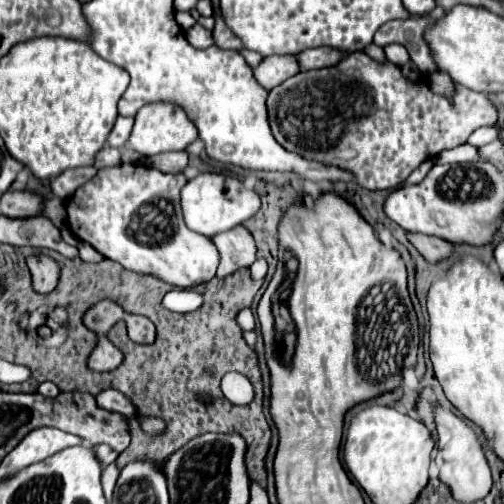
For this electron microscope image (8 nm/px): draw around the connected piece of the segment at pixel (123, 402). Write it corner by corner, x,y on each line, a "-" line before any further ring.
107,389
99,393
97,405
108,411
118,412
124,416
130,417
136,412
136,407
120,391

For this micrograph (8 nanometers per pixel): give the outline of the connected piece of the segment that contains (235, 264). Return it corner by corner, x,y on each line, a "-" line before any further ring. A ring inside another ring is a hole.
242,225
214,235
212,241
220,255
220,265
216,271
216,277
220,277
220,279
224,279
226,275
232,275
234,271
238,271
242,267
250,267
256,259
254,239
252,239
250,231
244,229

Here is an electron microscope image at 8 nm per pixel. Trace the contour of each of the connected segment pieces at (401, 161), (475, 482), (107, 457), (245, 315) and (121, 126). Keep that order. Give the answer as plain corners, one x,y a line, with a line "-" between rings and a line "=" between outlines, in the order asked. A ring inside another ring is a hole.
366,53
348,55
328,69
296,73
268,93
266,109
272,135
282,147
302,155
304,159
350,171
356,177
356,183
370,191
400,187
424,159
432,159
446,149
454,149
466,143
470,133
478,127
496,123
496,107
484,93
456,85
454,101
448,101
446,97
432,93
426,81
416,87
416,83
408,83
408,79
404,79
398,65
376,63
=
440,403
432,405
432,413
434,413
434,423
438,429
438,453
436,453
436,467
438,467
438,477
440,481
444,481
454,499
462,501
462,503
474,503
478,499
482,499
484,495
488,495
490,487
492,487
492,477
490,477
490,467
486,461
486,455
482,451
482,445
472,429
472,425
468,421
464,421
462,417
454,415
450,409
442,407
=
106,445
94,447
94,451
96,451
98,461
102,463
102,467
108,467
108,465
116,463
116,459
118,459
118,453
116,453
116,451
112,451
112,449
110,449
110,447
106,447
=
243,309
237,315
237,321
242,330
244,331
253,331
255,328
255,318
251,309
=
118,117
116,119
116,125
108,137
108,145
112,147
124,147
128,137
130,137
130,131
132,131
132,125
134,125
134,117

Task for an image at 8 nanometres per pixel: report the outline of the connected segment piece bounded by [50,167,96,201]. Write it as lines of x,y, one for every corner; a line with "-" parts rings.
94,167
68,169
68,171
60,173
60,175
50,183
52,193
54,193
58,199
66,201
66,199
70,199
70,197
74,195
74,191
76,191
80,185
84,185
86,181
90,181
94,175
96,175
96,169
94,169

